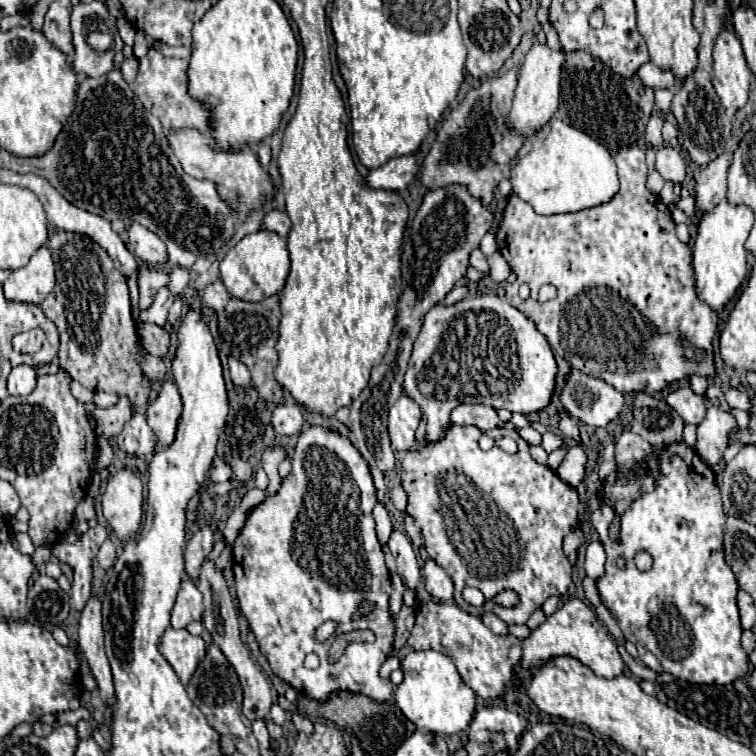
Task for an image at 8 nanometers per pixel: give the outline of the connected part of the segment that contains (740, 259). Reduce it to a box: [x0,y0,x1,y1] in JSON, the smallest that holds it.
[692,199,754,311]

